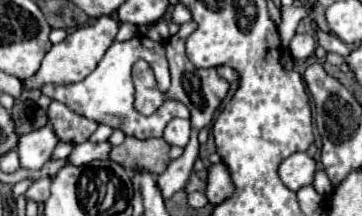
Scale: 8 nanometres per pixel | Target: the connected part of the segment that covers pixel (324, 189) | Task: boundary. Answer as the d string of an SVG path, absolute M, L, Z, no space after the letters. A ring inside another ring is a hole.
M318 170L316 172L316 178L314 178L314 184L312 184L322 196L328 196L330 194L330 180L328 180L328 176L326 176L326 172L324 170Z

